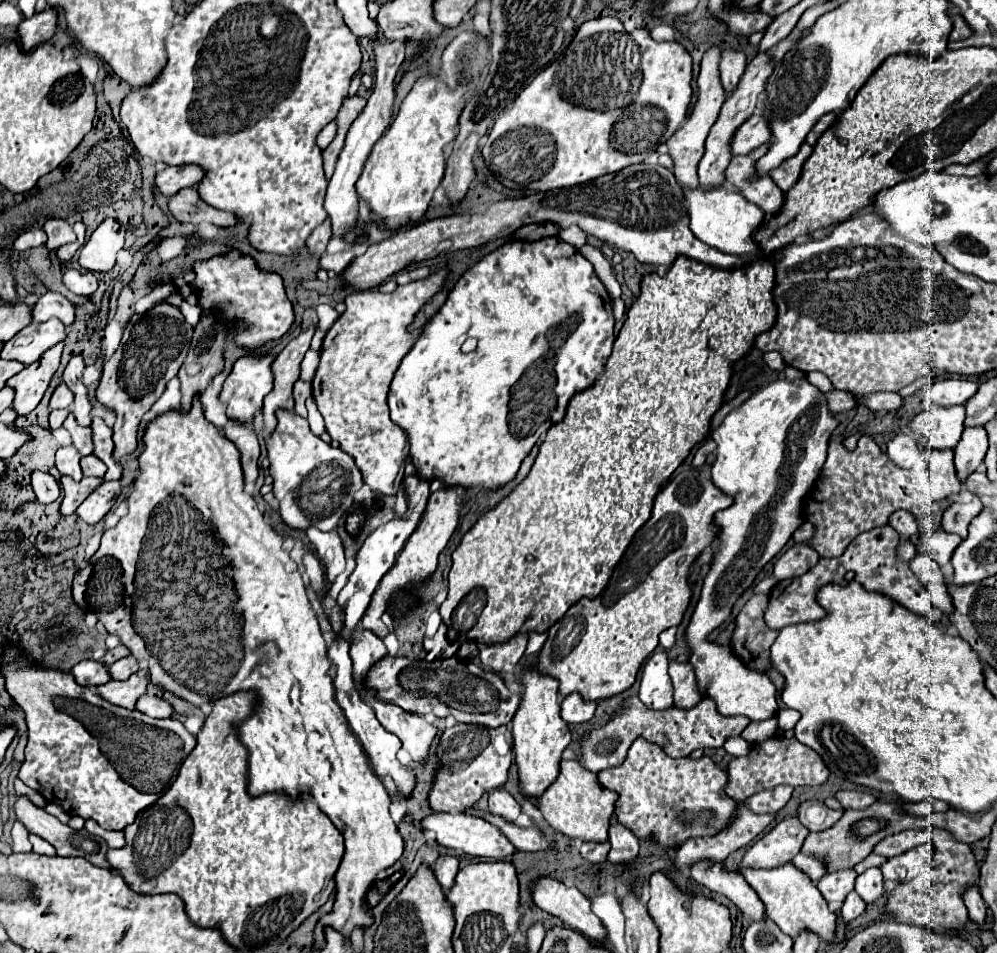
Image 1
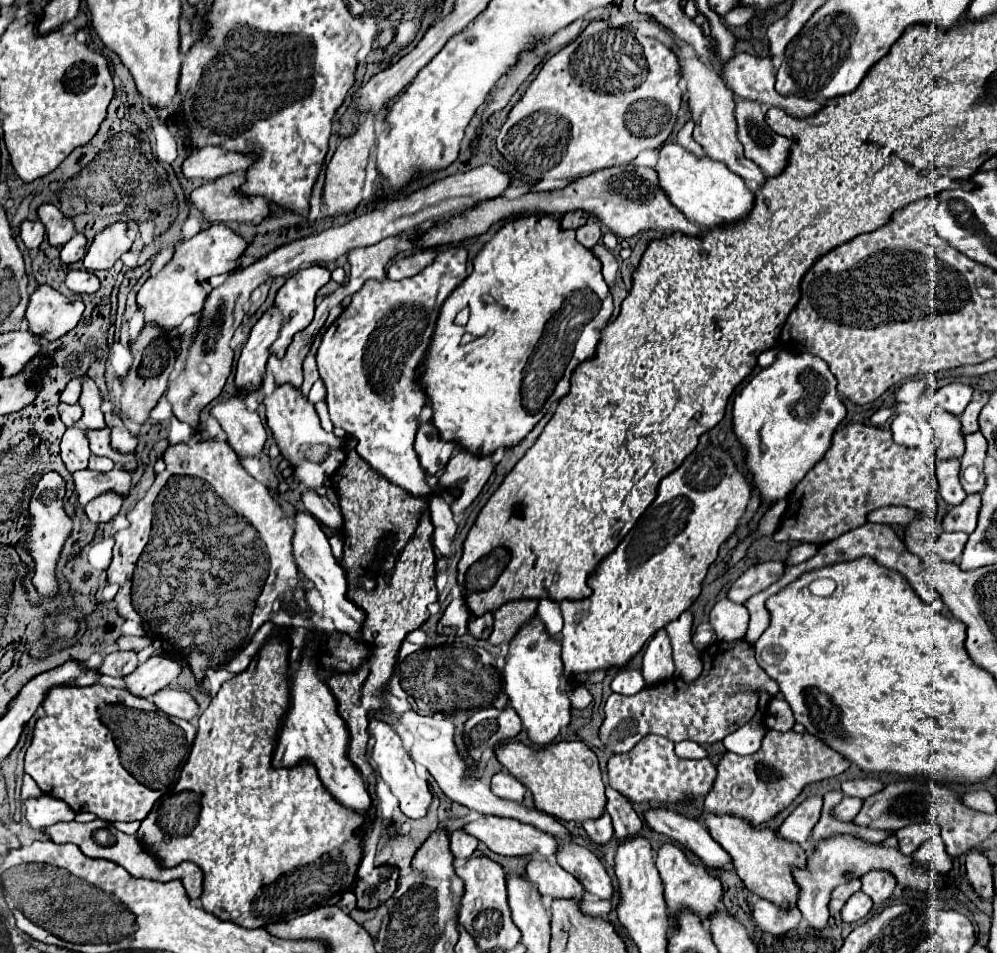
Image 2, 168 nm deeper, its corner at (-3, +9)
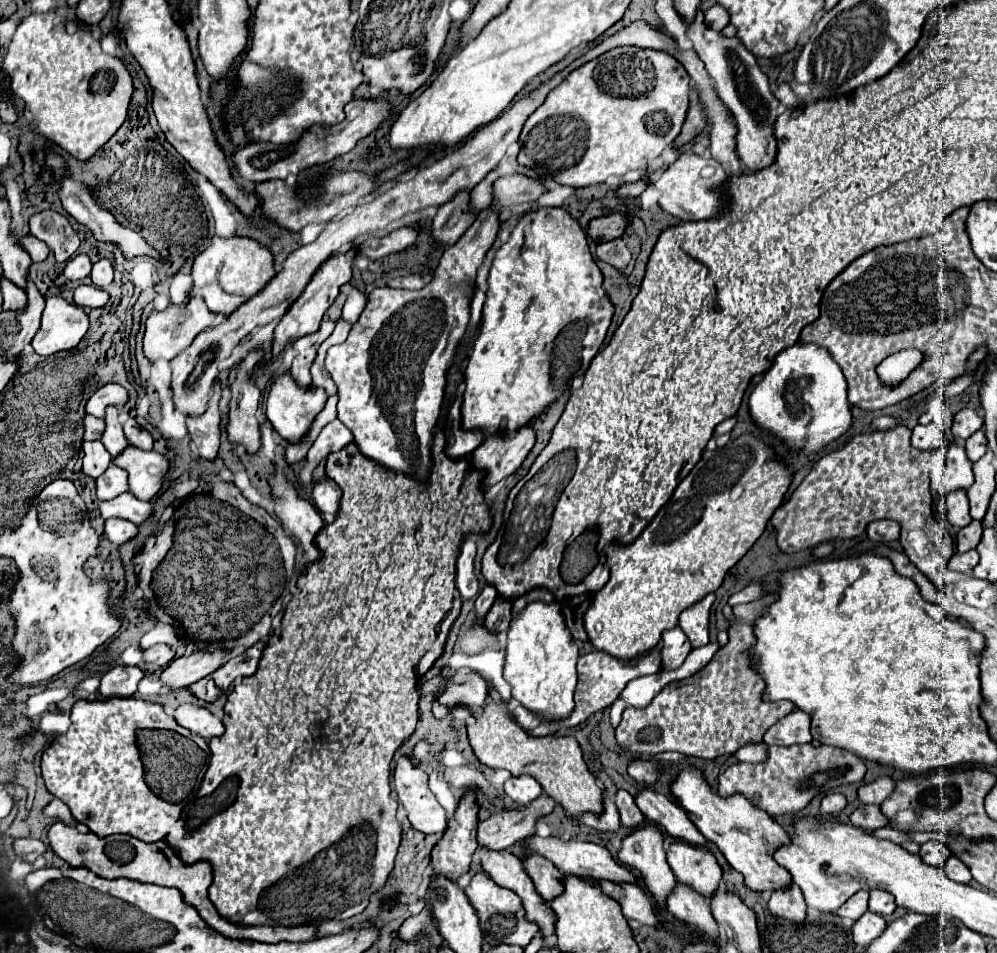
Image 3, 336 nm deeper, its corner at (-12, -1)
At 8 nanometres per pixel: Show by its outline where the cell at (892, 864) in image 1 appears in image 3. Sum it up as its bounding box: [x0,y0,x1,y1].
[944,856,972,884]

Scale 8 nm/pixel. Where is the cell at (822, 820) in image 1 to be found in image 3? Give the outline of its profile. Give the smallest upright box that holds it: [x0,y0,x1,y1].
[850,806,888,830]

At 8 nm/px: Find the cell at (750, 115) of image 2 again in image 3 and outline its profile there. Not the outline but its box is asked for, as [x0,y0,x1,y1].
[684,8,778,172]

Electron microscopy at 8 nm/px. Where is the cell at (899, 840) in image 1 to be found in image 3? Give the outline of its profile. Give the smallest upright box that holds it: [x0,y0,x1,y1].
[918,840,950,868]

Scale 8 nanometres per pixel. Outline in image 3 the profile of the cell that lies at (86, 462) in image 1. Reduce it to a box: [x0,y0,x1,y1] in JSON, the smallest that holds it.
[96,466,128,500]

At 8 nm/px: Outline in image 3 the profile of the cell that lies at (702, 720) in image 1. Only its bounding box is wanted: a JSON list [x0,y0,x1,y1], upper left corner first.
[616,620,794,760]

